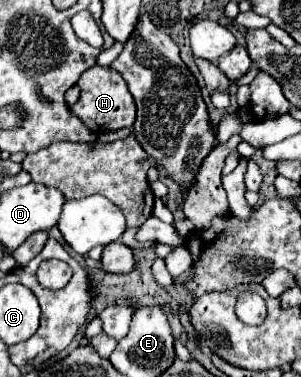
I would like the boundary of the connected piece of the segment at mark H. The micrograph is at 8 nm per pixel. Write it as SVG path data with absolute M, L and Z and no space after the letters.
M95 65L81 75L77 85L81 89L81 97L71 107L71 111L93 133L107 133L107 131L117 131L123 127L133 127L133 123L135 123L135 101L127 89L127 83L123 81L123 77L117 71L113 71L111 67Z

